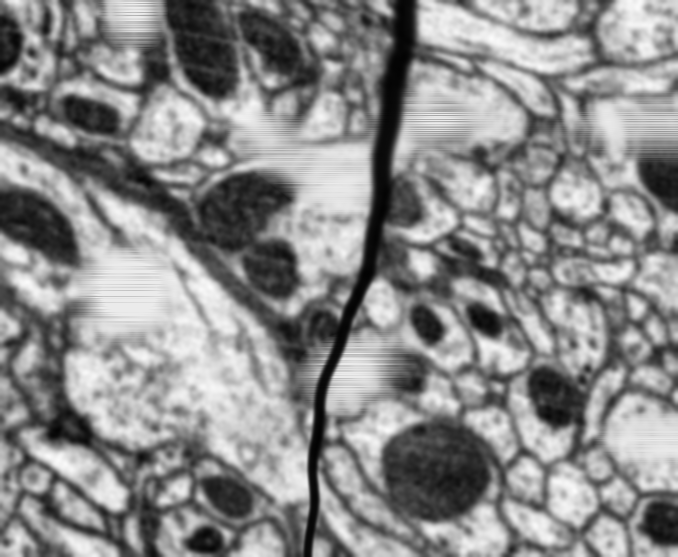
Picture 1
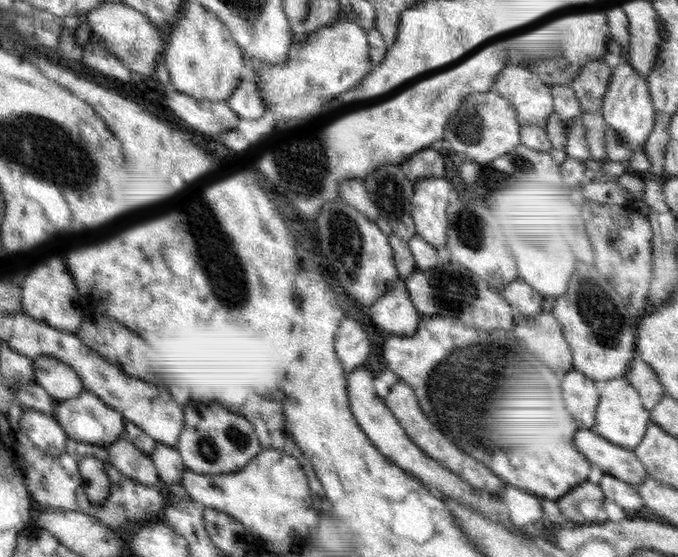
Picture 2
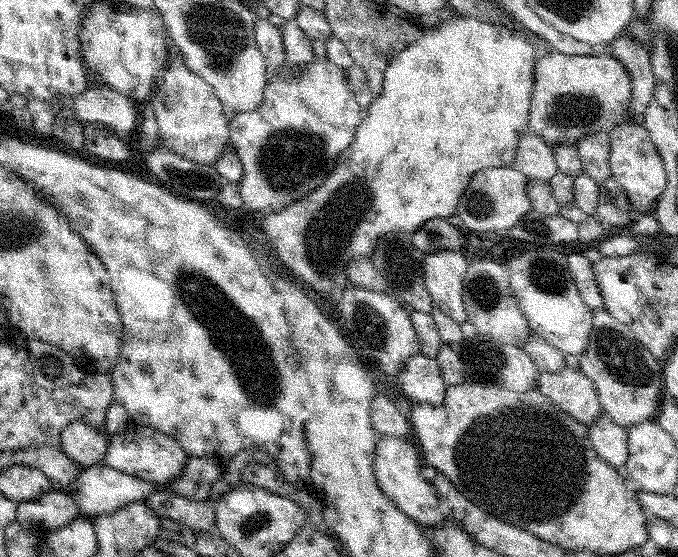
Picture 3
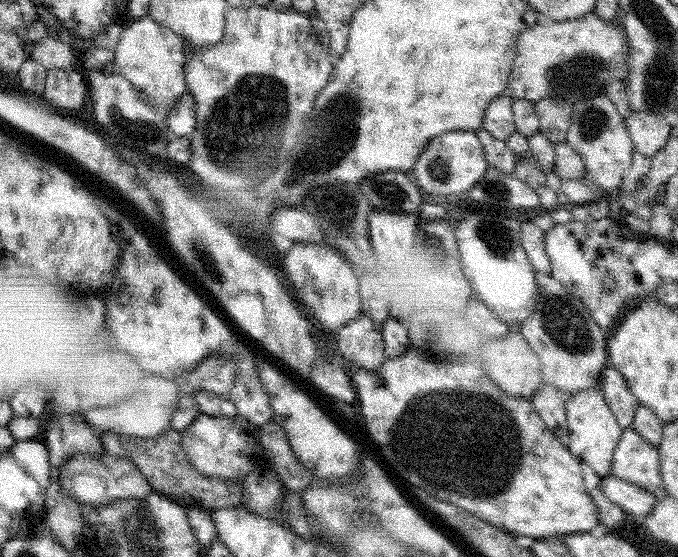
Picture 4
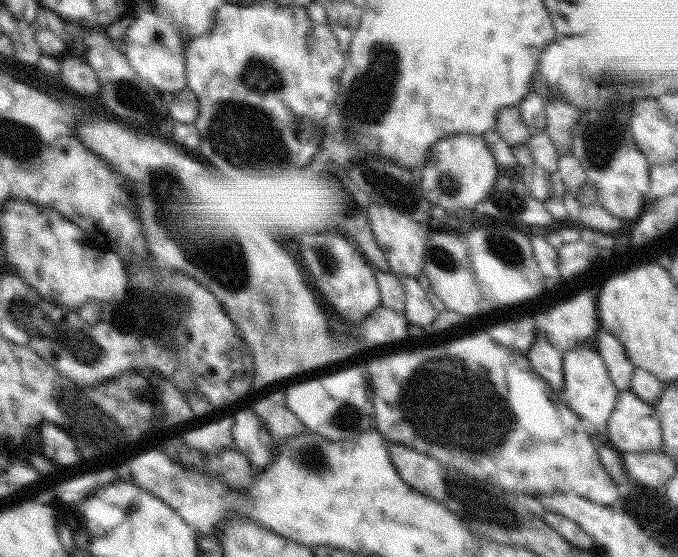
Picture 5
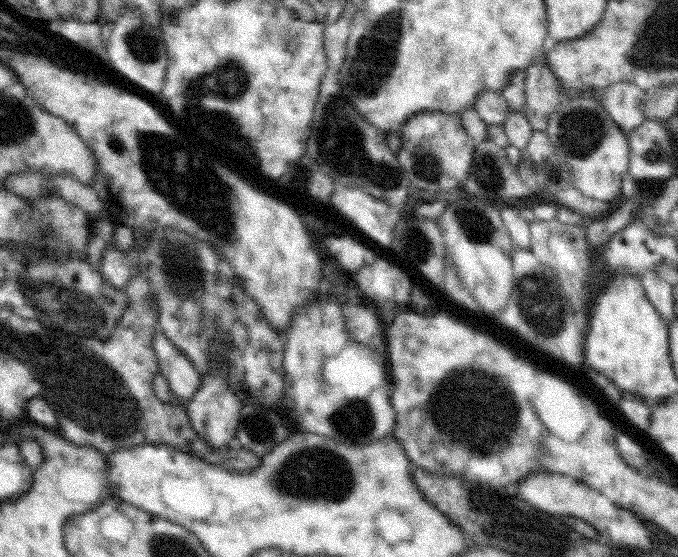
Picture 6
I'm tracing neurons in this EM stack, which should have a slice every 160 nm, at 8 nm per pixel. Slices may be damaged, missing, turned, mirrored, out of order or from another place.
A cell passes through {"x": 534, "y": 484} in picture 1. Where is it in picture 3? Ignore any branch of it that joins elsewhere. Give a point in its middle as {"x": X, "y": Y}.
{"x": 610, "y": 439}

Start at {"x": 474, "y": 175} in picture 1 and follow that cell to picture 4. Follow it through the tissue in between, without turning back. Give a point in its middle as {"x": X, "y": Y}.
{"x": 499, "y": 122}

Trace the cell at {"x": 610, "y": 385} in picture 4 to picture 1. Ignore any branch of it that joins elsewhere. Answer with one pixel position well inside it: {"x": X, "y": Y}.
{"x": 598, "y": 467}

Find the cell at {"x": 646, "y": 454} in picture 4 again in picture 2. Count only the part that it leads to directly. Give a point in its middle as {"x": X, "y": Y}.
{"x": 660, "y": 454}

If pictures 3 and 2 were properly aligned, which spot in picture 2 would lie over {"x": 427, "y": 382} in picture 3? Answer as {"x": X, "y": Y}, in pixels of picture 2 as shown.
{"x": 397, "y": 304}

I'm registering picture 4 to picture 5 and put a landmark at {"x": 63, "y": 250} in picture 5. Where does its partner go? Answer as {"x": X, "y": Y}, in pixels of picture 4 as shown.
{"x": 76, "y": 218}

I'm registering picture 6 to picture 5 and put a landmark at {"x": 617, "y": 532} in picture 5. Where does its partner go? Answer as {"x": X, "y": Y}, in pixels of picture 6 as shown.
{"x": 631, "y": 531}

